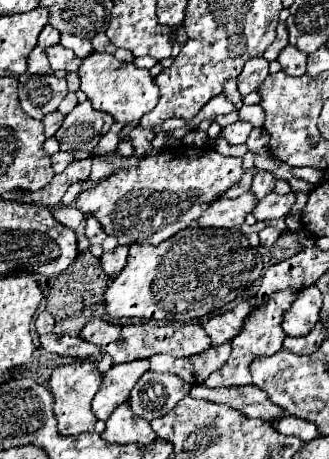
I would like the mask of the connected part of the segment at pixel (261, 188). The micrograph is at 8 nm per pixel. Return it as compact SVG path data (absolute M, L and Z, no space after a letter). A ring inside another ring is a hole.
M256 170L256 176L254 176L254 182L252 182L252 192L258 196L258 198L264 198L266 194L270 194L274 190L274 176L266 170Z

